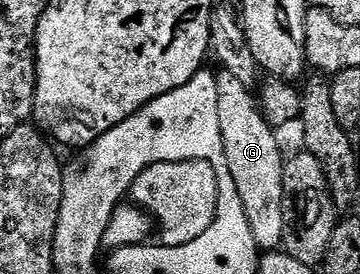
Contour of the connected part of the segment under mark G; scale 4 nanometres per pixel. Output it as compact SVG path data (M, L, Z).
M219 69L216 77L216 112L220 116L220 136L224 140L224 156L228 160L228 172L232 172L232 184L240 192L259 251L277 251L284 236L284 153L278 147L275 127L264 120L251 87L224 69Z

